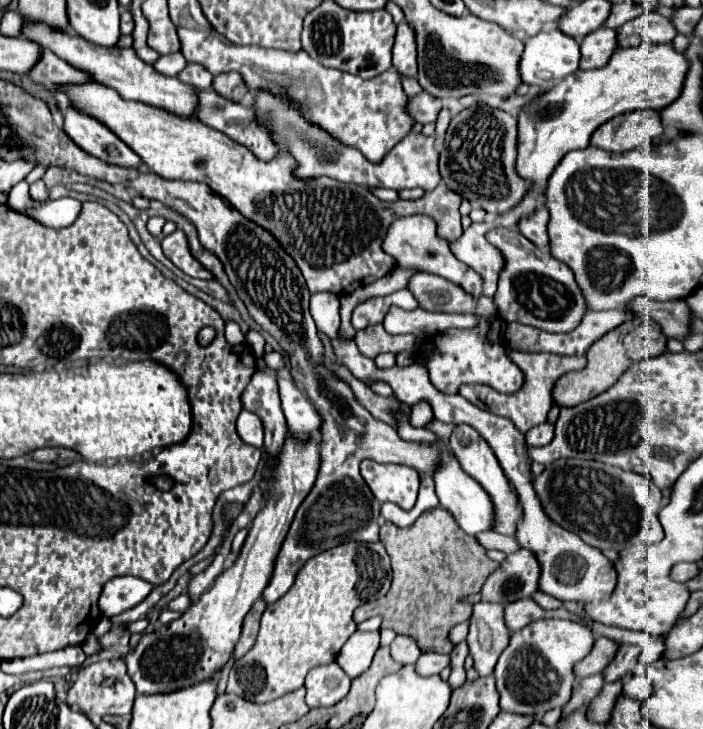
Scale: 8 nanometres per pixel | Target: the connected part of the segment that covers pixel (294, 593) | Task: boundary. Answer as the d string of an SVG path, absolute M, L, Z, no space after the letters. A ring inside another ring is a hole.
M350 541L312 557L298 571L290 591L282 599L266 607L260 621L260 633L256 645L236 661L236 671L230 671L226 693L236 693L254 703L268 703L302 687L306 673L316 665L332 663L340 653L342 645L348 641L348 637L356 631L356 623L352 619L354 609L370 601L372 597L384 597L390 589L390 583L392 583L390 557L382 543Z

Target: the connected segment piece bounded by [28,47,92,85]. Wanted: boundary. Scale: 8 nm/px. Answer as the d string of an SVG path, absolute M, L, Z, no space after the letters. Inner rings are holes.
M46 47L40 49L40 57L42 57L40 63L36 63L28 73L32 77L32 81L36 81L36 83L48 81L48 83L68 85L68 83L88 83L88 81L92 81L88 77L88 73L74 69L72 65L68 65L64 59L60 59L58 55L54 55Z

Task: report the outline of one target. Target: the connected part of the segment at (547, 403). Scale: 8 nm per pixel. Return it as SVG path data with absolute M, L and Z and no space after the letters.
M506 349L508 357L522 369L524 373L524 385L516 393L496 393L496 389L488 385L462 385L460 395L468 399L472 405L480 409L488 409L494 415L508 417L514 421L514 425L522 431L528 433L534 425L540 425L546 421L546 415L552 407L552 389L558 377L562 377L568 371L578 371L586 367L586 357L568 357L568 355L554 355L554 353L524 353L524 351L512 351Z

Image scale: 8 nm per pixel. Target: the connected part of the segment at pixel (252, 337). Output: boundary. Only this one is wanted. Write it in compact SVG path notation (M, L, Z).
M250 329L250 331L246 333L246 339L248 339L248 343L252 345L252 351L254 351L256 359L258 359L258 367L260 367L260 369L266 367L264 361L262 361L262 355L264 355L264 337L262 337L258 331Z

